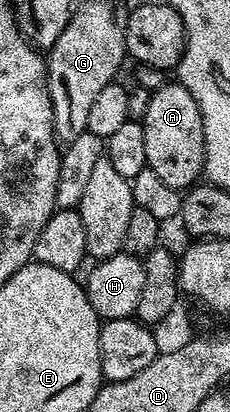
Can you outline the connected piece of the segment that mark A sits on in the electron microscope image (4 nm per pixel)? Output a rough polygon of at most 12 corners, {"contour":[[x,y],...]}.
{"contour":[[192,91],[151,92],[146,168],[185,191],[204,173],[204,123]]}

